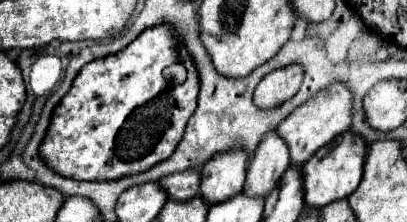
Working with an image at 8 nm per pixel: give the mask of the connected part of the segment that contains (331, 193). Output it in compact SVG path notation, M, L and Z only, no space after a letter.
M351 130L333 138L327 146L317 150L303 166L303 182L305 182L305 204L325 206L337 198L347 198L361 182L363 164L367 156L367 144L361 136L353 134Z

